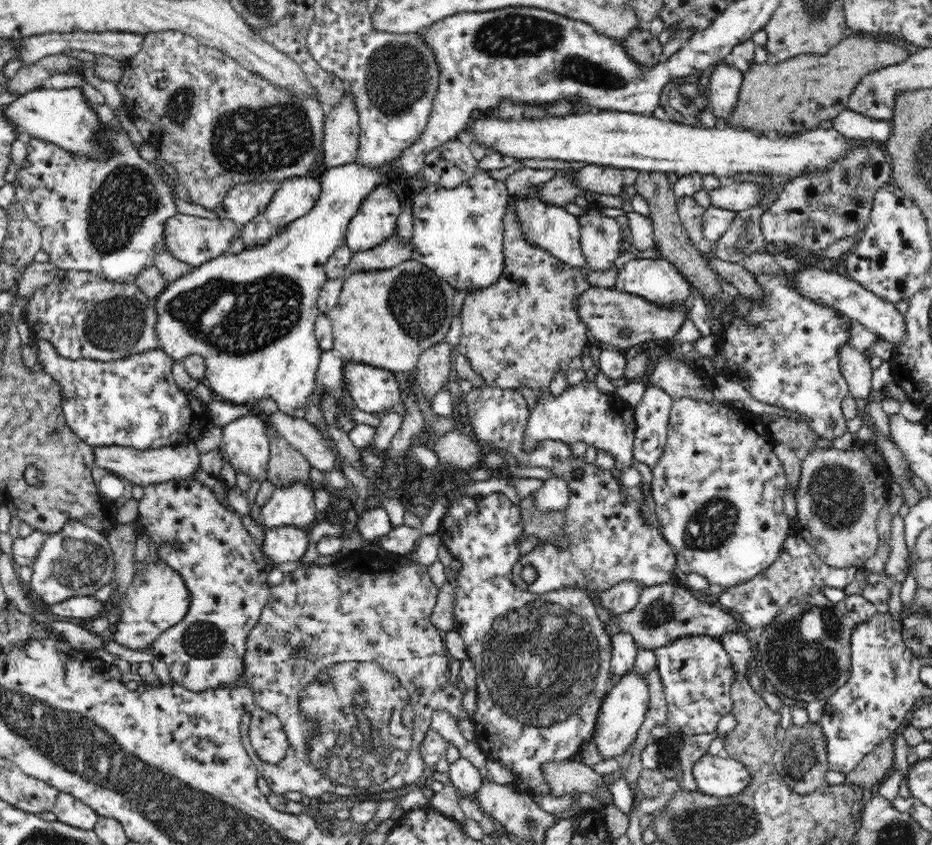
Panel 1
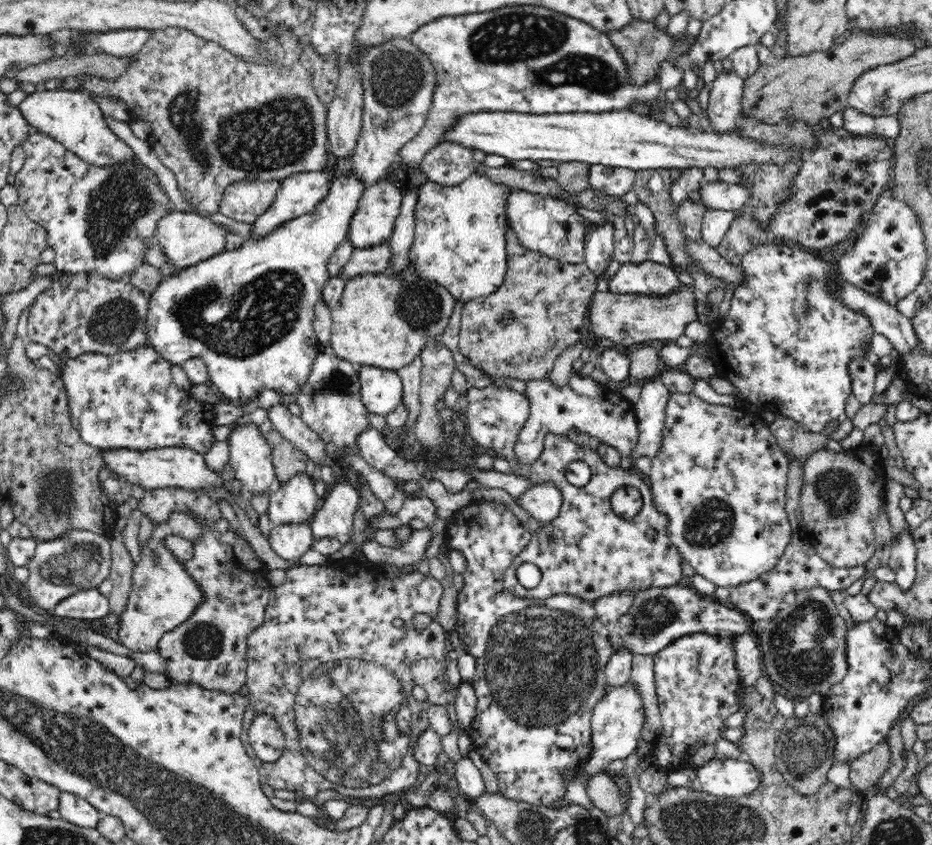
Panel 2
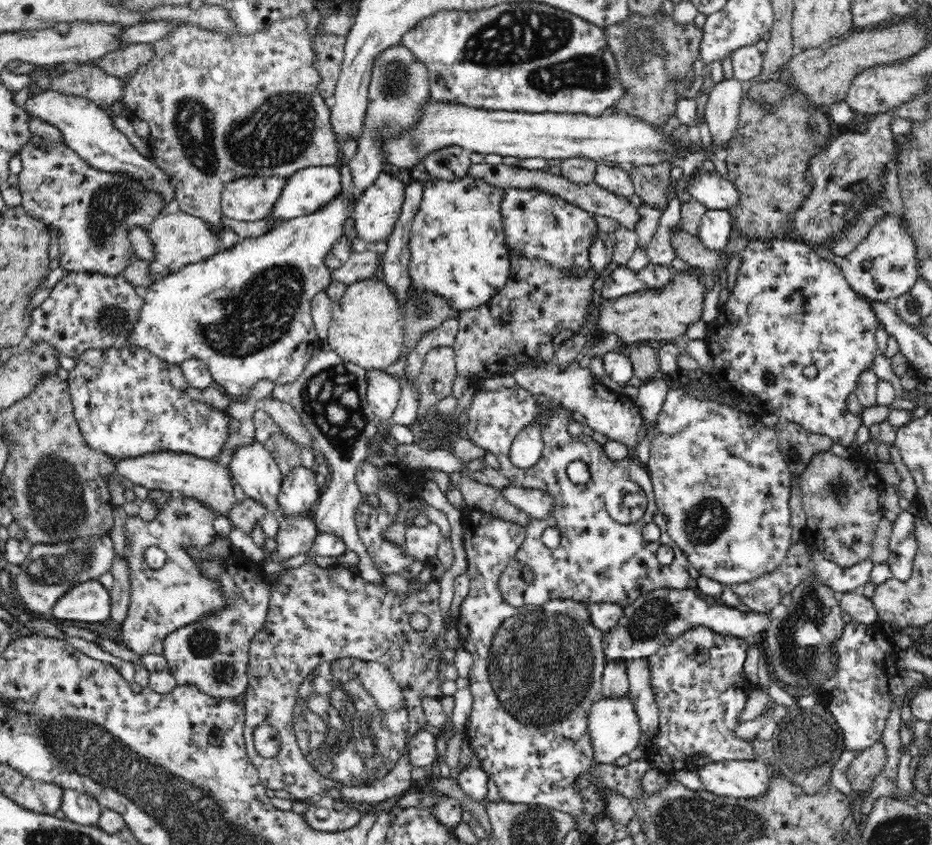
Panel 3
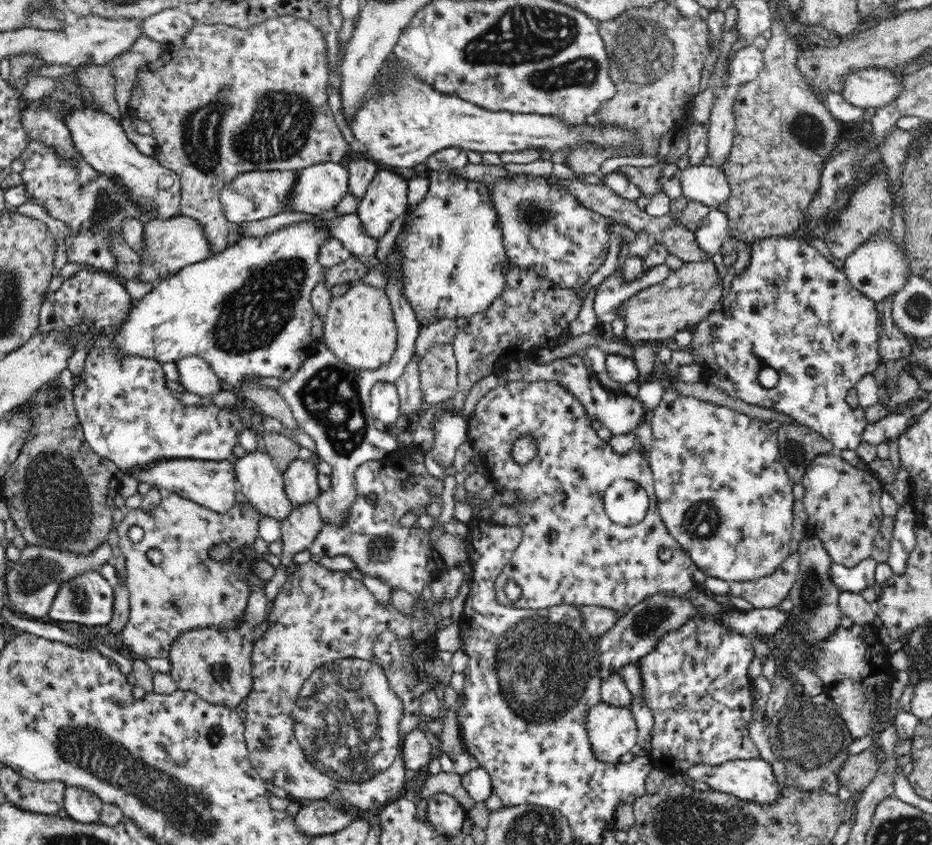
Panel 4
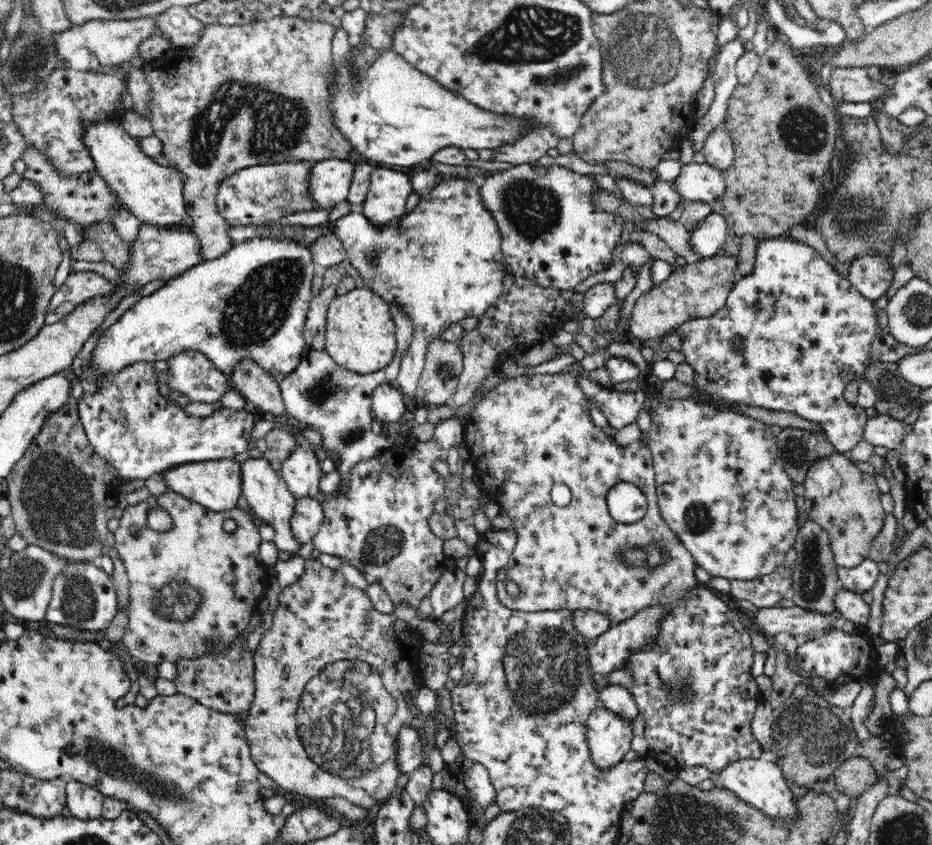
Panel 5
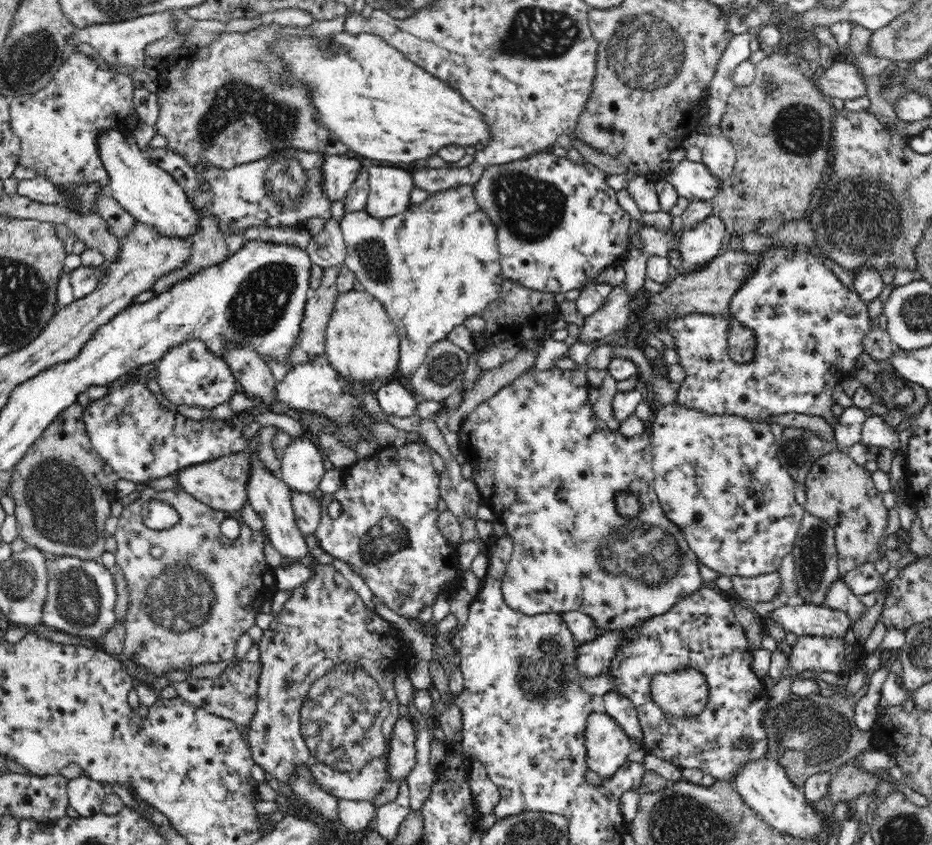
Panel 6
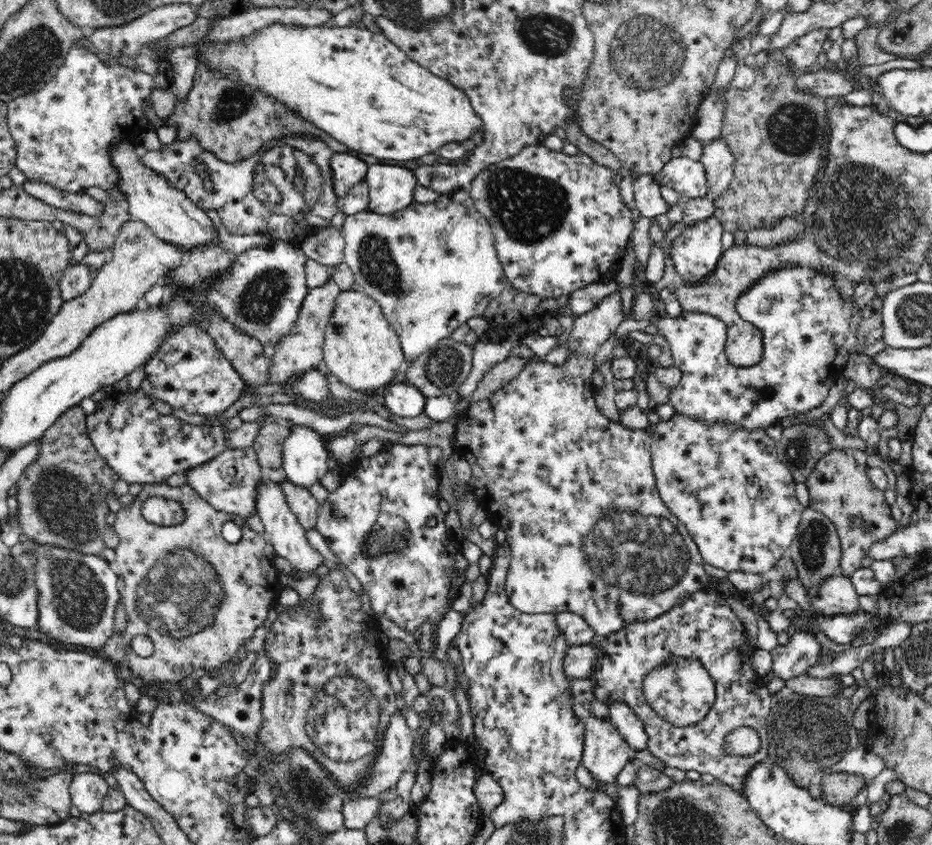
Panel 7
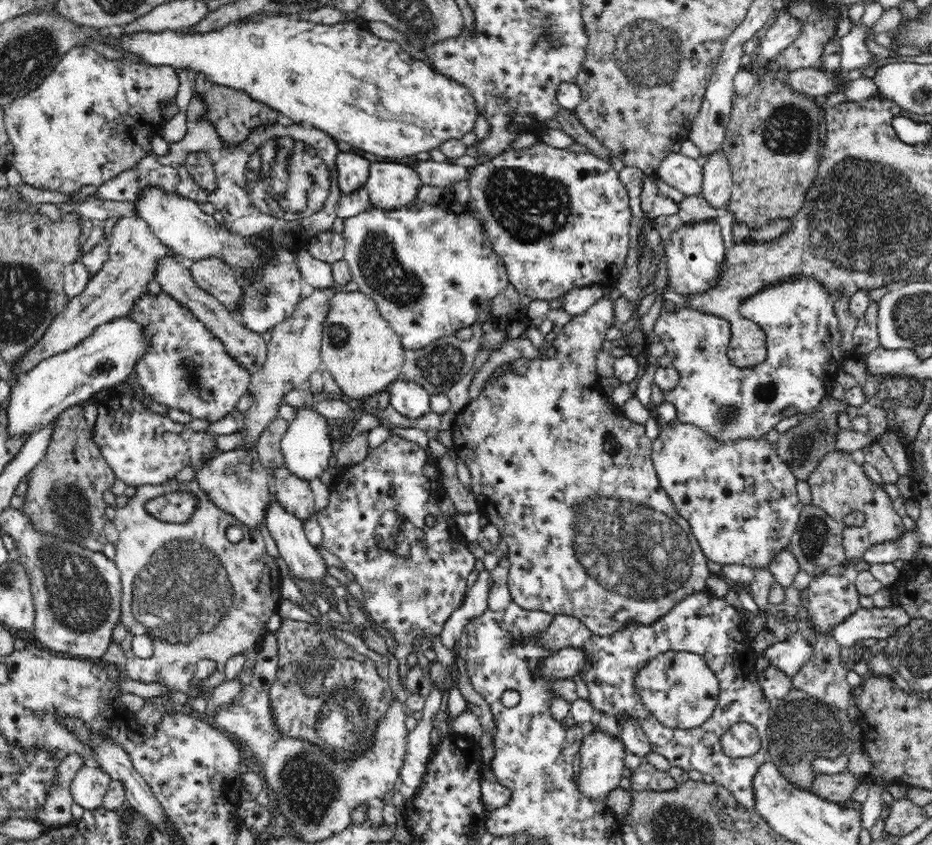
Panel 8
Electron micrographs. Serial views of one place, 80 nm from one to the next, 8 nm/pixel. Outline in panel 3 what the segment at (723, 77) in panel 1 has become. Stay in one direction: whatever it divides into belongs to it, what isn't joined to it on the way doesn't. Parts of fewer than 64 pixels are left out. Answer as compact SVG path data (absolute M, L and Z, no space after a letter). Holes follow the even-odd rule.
M724 77L714 84L705 105L705 122L711 132L713 146L722 146L738 128L739 108L745 96L745 83Z

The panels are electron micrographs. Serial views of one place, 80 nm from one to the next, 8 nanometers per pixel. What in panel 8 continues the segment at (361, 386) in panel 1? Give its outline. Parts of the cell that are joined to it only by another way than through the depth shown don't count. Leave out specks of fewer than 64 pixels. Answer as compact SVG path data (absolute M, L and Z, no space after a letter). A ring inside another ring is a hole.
M399 378L388 386L392 406L406 418L420 418L430 412L430 394L422 386Z

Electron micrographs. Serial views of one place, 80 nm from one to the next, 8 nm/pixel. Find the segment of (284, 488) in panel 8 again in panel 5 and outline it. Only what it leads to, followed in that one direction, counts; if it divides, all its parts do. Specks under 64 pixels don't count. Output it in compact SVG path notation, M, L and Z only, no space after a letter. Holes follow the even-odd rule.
M315 498L296 499L294 514L290 518L290 529L294 539L302 544L312 541L320 531L324 520L323 506Z

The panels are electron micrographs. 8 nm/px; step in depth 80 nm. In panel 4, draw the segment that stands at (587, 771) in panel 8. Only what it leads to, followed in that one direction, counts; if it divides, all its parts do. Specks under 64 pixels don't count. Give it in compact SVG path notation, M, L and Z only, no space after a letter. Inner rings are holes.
M600 701L587 714L587 732L595 758L602 763L619 764L621 756L634 749L638 726L631 707Z

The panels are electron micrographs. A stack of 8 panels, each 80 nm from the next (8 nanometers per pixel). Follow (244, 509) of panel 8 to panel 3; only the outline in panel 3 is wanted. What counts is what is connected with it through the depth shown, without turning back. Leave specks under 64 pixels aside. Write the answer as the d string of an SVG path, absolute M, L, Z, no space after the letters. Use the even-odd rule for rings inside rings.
M160 450L142 454L142 456L122 456L113 458L115 472L121 474L134 484L145 486L149 491L167 491L171 494L197 498L207 502L218 514L226 515L238 503L232 490L233 478L229 467L218 465L213 459L204 459L185 452Z

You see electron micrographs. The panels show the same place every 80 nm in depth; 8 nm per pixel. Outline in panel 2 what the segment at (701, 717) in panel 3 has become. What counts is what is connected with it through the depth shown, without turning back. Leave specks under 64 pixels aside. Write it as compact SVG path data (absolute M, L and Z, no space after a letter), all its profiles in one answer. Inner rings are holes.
M694 633L681 636L653 655L656 692L663 720L662 736L655 742L653 762L668 772L686 767L685 756L697 741L716 746L718 759L741 758L741 751L721 737L723 722L740 708L736 690L742 683L734 663L730 637Z

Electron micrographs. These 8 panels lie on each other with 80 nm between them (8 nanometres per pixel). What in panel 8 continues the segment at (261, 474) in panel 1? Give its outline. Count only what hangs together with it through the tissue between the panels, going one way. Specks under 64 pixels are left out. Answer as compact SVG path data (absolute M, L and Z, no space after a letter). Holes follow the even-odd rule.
M275 495L270 496L266 512L264 512L264 525L268 527L270 537L275 541L279 556L284 558L290 572L302 580L318 580L326 576L326 562L318 549L312 547L303 527L303 522L292 513L288 512Z

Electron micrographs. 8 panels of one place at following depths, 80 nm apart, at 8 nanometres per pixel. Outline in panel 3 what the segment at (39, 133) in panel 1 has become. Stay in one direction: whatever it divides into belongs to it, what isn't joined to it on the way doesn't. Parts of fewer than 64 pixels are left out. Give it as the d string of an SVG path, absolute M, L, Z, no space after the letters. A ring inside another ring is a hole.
M48 89L40 91L35 96L26 100L25 111L32 119L40 119L48 123L60 133L62 133L62 142L70 147L82 160L92 168L104 172L125 172L136 181L139 181L146 189L152 188L165 200L165 204L170 204L174 200L174 181L160 167L146 159L130 143L130 140L114 127L112 118L103 110L101 106L94 104L91 100L83 96L74 96L58 92L57 90Z

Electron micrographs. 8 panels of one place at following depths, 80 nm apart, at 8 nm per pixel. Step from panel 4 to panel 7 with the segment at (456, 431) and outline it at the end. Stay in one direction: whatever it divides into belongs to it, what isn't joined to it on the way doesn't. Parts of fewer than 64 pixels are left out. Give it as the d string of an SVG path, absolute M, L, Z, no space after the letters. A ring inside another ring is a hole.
M390 442L385 443L381 449L371 457L360 457L355 463L346 467L343 470L343 481L341 485L334 491L327 494L326 500L319 504L317 510L317 525L316 530L324 540L326 545L330 548L330 552L336 554L340 559L342 565L349 568L350 572L358 578L361 582L361 586L368 591L370 596L370 604L374 609L374 612L390 618L392 622L396 622L400 628L403 628L406 632L418 633L418 628L422 622L429 620L430 623L438 622L446 612L450 611L453 600L458 596L461 586L466 580L466 568L468 568L468 561L464 559L455 541L447 534L444 526L445 513L438 507L439 496L439 473L435 469L434 465L428 461L428 449L426 445L403 445L392 444ZM336 508L335 514L332 514L332 509ZM434 518L435 524L431 527L428 525L428 521Z

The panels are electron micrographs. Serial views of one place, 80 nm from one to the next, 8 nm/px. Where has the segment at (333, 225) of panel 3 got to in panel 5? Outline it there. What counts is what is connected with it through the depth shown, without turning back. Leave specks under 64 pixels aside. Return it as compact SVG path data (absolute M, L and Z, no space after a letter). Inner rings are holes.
M256 236L235 242L223 256L188 268L183 274L166 281L157 292L136 301L99 340L91 354L93 367L88 364L85 375L94 381L98 374L118 372L134 361L169 361L180 353L198 351L228 378L244 359L254 361L254 365L270 375L287 377L308 352L306 320L314 298L311 289L317 268L312 259L311 244L295 238Z

